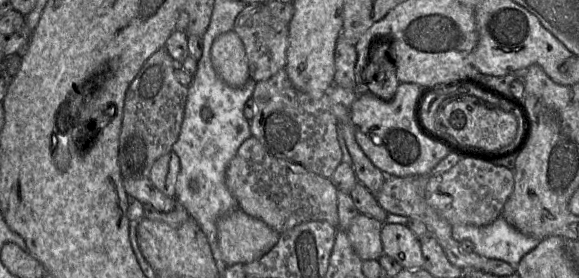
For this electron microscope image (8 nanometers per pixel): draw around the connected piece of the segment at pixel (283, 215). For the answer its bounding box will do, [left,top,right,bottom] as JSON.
[226,136,339,234]

